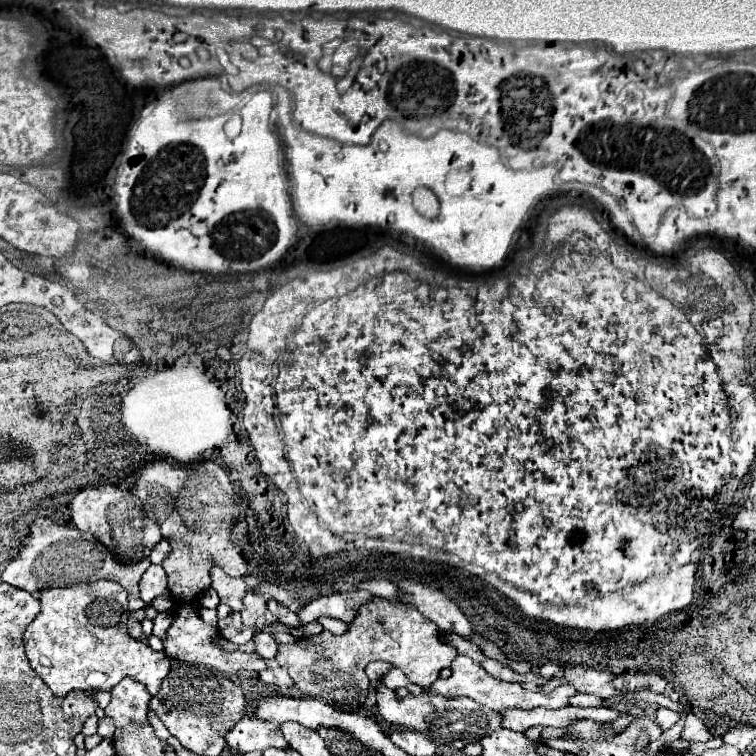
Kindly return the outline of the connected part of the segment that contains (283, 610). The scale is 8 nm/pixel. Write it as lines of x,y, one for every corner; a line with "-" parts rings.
269,601
269,603
267,603
267,609
277,617
277,621
281,621
281,623
285,623
285,625
289,625
289,627
299,627
299,625
301,625
297,613
289,611
287,607
283,607
283,605
277,603
277,601

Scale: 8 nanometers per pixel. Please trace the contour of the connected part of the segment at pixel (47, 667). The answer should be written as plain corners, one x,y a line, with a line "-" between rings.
111,581
79,583
75,587
51,587
41,591
41,611
23,633
25,655
31,669
49,685
57,697
69,691
111,691
125,675
143,683
151,695
157,695
161,681
171,669
171,659
165,651
153,651
145,641
133,639
127,633
127,593

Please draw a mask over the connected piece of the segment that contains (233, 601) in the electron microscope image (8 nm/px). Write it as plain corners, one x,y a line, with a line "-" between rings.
219,567
211,569
211,579
213,579
211,587
217,591
221,603
227,603
233,611
241,612
244,609
241,599
247,593
247,585
243,583
243,579
233,579

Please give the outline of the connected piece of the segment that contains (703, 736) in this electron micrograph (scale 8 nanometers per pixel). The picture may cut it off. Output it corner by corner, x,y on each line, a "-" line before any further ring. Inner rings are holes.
688,713
681,738
689,743
707,742
713,738
706,725
695,714

